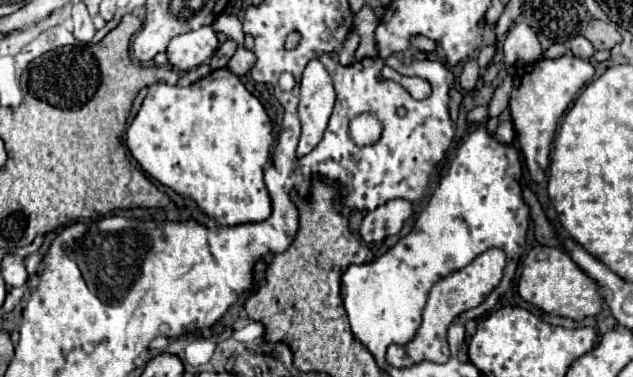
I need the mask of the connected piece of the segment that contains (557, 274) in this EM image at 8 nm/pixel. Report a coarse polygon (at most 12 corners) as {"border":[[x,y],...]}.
{"border":[[536,246],[518,292],[574,322],[596,316],[596,282],[564,250]]}

